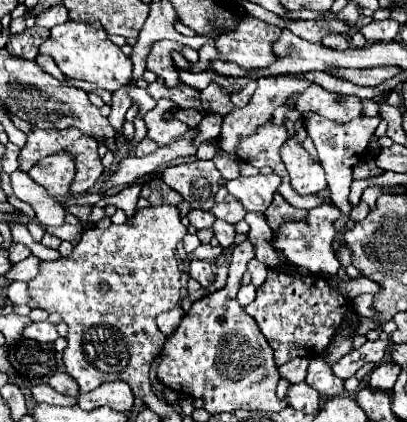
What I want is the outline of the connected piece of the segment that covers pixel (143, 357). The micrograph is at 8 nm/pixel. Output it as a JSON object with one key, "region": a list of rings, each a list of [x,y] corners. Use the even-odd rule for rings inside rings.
{"region":[[[144,207],[136,209],[136,213],[122,225],[112,223],[108,229],[92,225],[84,229],[70,257],[40,261],[38,275],[28,281],[30,299],[48,313],[60,313],[66,321],[68,347],[64,349],[64,365],[66,371],[76,379],[80,393],[88,393],[104,381],[116,379],[126,381],[132,393],[140,399],[142,395],[152,393],[148,369],[166,343],[166,335],[158,329],[156,317],[174,309],[180,299],[180,263],[176,257],[176,245],[184,239],[186,233],[188,231],[180,223],[176,207]],[[104,283],[108,285],[108,291],[102,291]]]}

